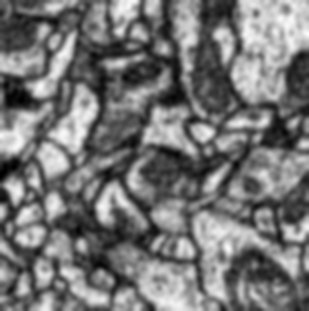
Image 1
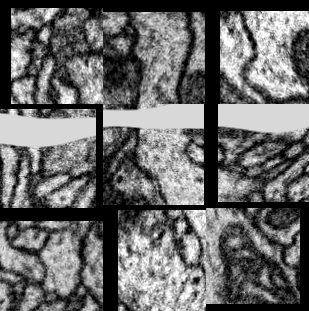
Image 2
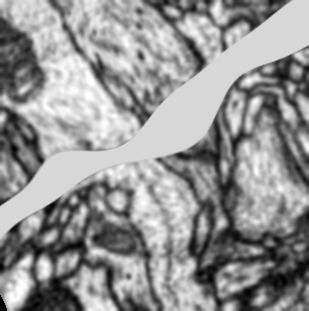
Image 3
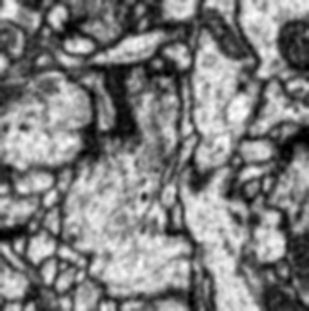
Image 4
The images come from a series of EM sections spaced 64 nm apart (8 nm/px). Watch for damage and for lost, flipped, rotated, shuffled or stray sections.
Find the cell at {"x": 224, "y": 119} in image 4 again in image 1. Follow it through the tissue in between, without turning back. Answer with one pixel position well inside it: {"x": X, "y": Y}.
{"x": 199, "y": 13}

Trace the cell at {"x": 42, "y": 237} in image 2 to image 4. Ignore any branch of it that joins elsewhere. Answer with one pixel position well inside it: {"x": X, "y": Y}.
{"x": 44, "y": 245}

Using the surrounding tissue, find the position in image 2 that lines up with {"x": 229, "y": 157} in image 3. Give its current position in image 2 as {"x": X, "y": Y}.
{"x": 91, "y": 173}

